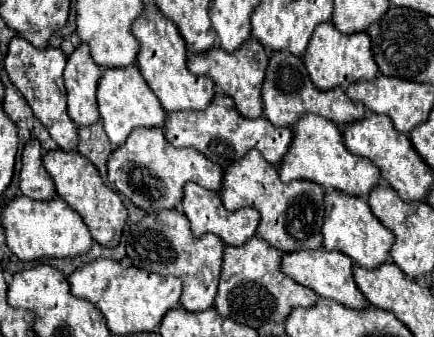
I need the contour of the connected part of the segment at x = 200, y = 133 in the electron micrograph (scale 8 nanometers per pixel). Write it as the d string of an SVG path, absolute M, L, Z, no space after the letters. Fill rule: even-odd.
M216 90L212 104L206 110L184 110L184 112L168 112L164 122L164 136L176 148L194 148L204 154L208 160L228 168L236 160L240 160L248 150L256 148L264 160L270 164L280 164L280 158L288 152L292 142L292 132L288 128L276 128L266 118L248 120L240 116L234 108L230 96Z

